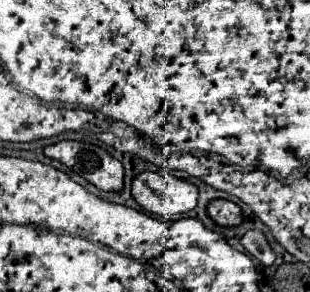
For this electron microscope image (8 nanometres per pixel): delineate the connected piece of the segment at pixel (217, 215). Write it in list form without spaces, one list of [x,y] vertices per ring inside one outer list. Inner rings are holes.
[[[214,200],[208,204],[208,216],[218,226],[238,226],[242,224],[242,210],[234,202],[228,200]]]

